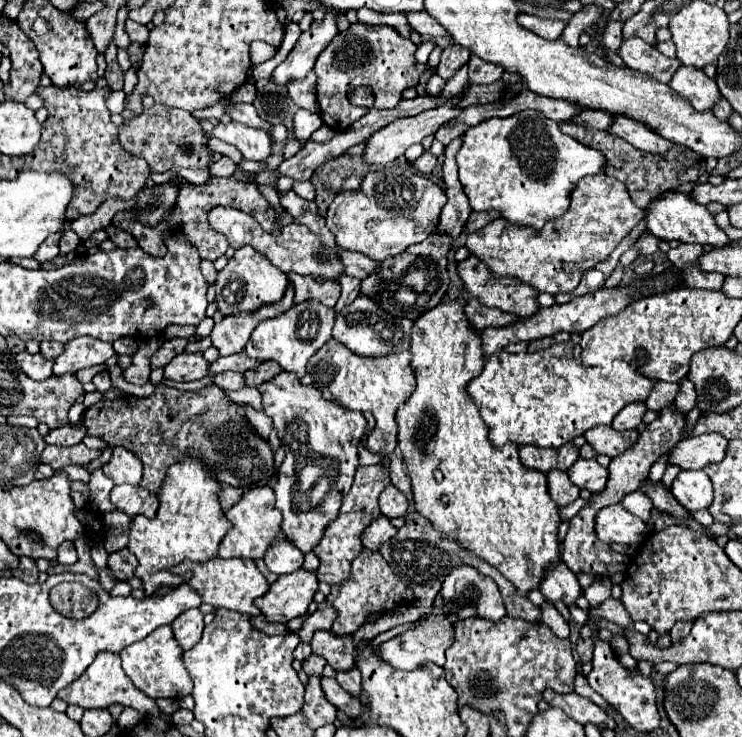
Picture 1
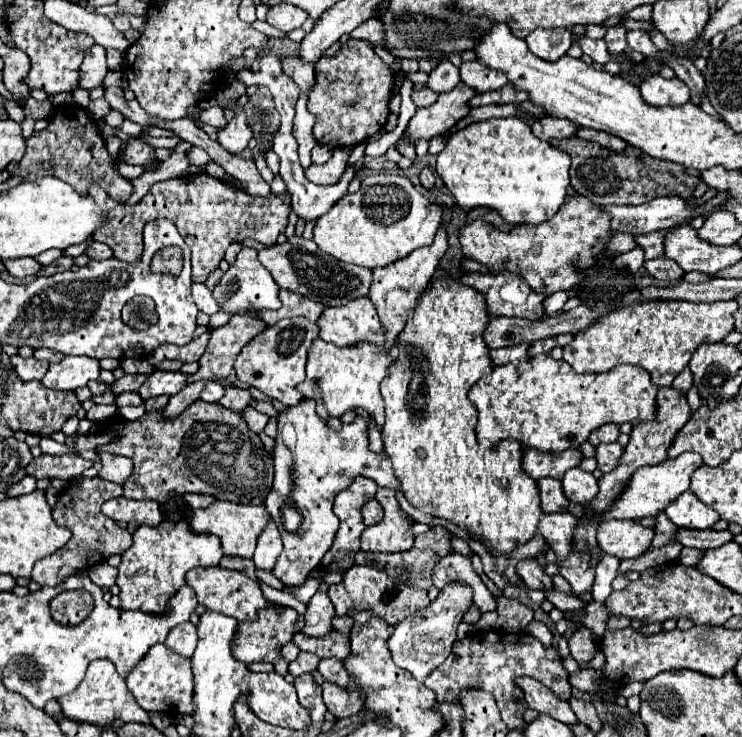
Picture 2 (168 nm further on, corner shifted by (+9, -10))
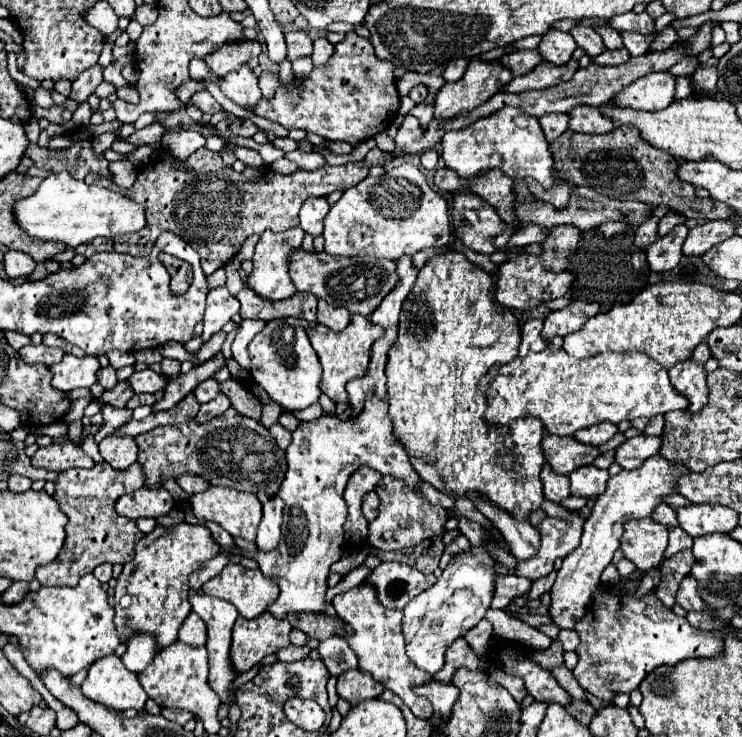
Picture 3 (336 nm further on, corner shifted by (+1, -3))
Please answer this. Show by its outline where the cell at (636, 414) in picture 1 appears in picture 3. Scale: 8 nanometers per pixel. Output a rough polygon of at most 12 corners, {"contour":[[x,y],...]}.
{"contour":[[598,423],[578,431],[574,439],[602,445],[618,433],[616,423]]}

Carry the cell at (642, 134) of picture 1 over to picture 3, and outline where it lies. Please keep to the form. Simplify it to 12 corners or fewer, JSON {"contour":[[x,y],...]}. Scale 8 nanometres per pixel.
{"contour":[[576,107],[570,129],[578,133],[610,133],[614,123],[596,107]]}

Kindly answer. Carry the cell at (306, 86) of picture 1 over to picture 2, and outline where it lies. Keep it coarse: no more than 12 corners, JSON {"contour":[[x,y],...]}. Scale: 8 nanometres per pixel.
{"contour":[[286,56],[286,74],[298,82],[300,90],[314,84],[314,64],[300,56]]}

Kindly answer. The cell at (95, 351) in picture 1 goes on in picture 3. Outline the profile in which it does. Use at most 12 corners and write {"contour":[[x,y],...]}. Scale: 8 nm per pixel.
{"contour":[[96,357],[64,359],[50,367],[52,387],[72,391],[96,383]]}

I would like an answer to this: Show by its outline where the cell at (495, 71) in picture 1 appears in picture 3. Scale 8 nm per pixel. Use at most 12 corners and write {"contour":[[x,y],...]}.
{"contour":[[536,49],[498,59],[514,77],[534,69],[542,57]]}

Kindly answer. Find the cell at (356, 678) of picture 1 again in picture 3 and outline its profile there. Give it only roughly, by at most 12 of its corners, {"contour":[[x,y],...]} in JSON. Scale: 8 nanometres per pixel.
{"contour":[[342,637],[320,641],[318,653],[332,675],[358,667]]}

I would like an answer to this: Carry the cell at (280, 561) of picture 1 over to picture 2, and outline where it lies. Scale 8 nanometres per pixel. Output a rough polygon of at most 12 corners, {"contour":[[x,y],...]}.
{"contour":[[270,520],[258,536],[256,568],[270,572],[282,552],[276,524]]}

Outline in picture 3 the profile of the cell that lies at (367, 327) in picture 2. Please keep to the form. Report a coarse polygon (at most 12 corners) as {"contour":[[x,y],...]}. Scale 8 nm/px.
{"contour":[[318,303],[318,323],[334,333],[350,325],[346,307]]}

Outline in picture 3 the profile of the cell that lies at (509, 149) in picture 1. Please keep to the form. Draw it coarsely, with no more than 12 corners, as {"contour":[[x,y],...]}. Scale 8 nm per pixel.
{"contour":[[516,107],[442,137],[462,179],[500,169],[518,201],[556,177],[538,119]]}

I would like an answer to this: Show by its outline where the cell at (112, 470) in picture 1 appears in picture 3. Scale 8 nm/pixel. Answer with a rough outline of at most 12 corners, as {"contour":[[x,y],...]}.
{"contour":[[108,435],[100,445],[106,463],[122,471],[136,463],[132,437]]}

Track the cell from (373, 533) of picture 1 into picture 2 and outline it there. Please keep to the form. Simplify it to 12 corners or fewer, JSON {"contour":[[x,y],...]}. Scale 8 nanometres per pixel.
{"contour":[[378,488],[384,518],[362,532],[364,552],[404,552],[414,520]]}

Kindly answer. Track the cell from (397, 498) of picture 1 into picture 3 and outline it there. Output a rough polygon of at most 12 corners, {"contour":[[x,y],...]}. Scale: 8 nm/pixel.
{"contour":[[374,491],[364,497],[362,513],[368,521],[378,515],[380,499]]}

